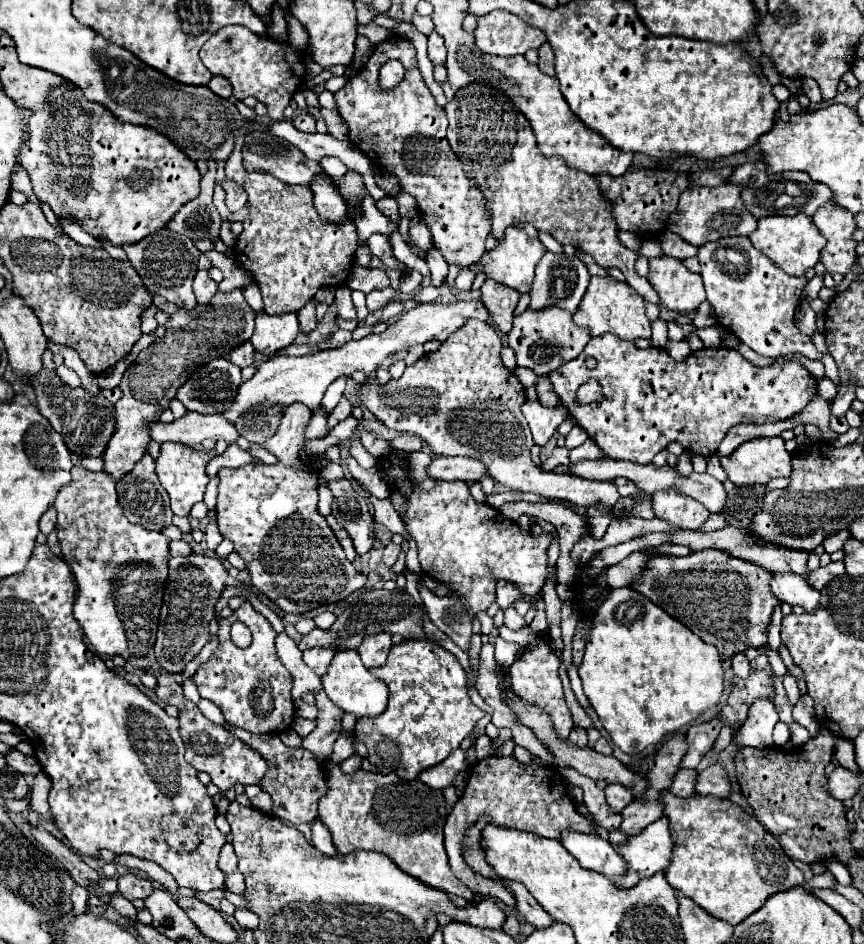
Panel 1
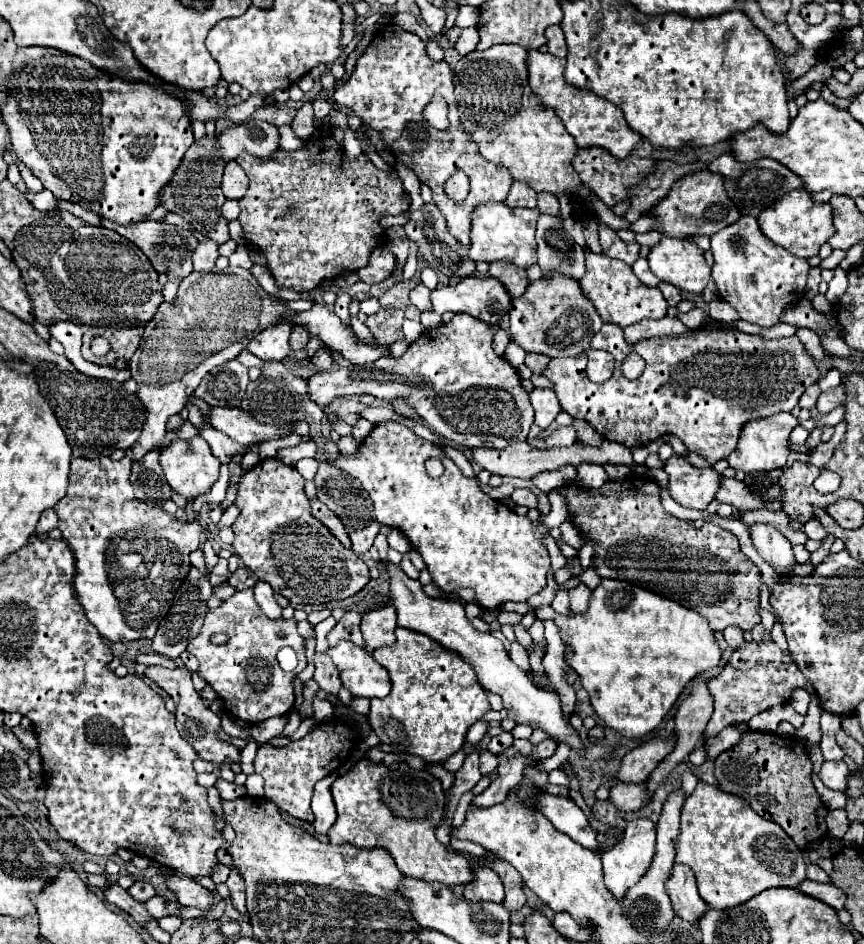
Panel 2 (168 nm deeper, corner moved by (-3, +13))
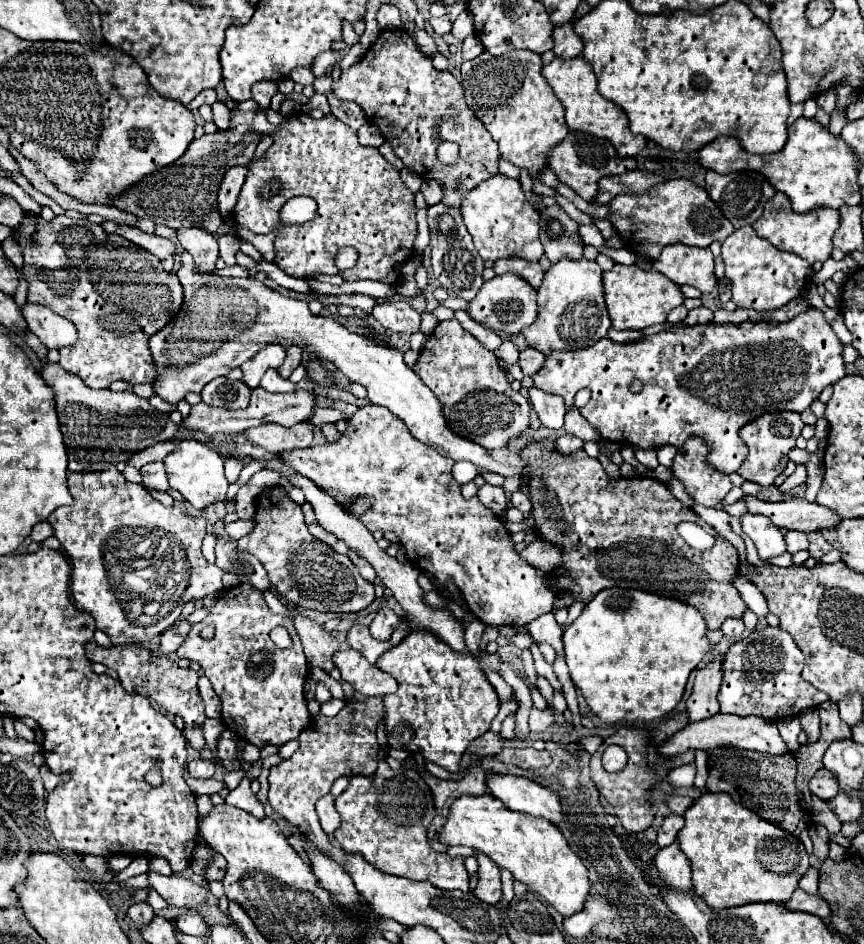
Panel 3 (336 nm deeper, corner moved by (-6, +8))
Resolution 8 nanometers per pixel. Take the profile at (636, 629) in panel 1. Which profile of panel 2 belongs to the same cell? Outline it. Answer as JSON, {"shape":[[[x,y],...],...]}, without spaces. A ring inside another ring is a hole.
{"shape":[[[602,579],[590,595],[588,611],[570,611],[570,615],[558,615],[552,607],[546,605],[538,607],[538,617],[552,619],[558,625],[562,643],[572,649],[572,657],[564,655],[564,661],[578,673],[582,687],[590,695],[590,703],[596,715],[608,727],[620,731],[628,739],[642,737],[658,727],[658,723],[676,703],[682,687],[686,687],[686,683],[698,673],[710,671],[720,663],[720,647],[714,639],[714,631],[708,627],[708,621],[700,613],[632,583]]]}

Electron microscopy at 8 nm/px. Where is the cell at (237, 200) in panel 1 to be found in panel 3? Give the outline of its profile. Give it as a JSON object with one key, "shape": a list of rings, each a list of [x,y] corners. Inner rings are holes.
{"shape":[[[233,166],[227,170],[221,188],[219,188],[219,212],[223,216],[223,220],[231,220],[231,212],[239,200],[239,192],[245,184],[245,174],[247,174],[247,166]]]}

